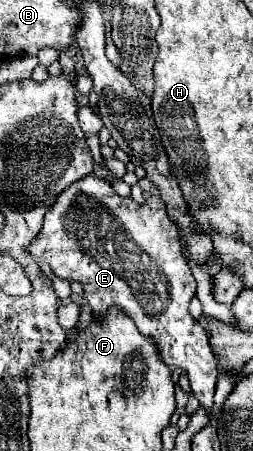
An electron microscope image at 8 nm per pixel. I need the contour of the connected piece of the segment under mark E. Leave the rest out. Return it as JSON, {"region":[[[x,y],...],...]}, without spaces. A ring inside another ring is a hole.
{"region":[[[96,175],[82,177],[80,181],[76,181],[76,185],[68,185],[68,189],[64,189],[64,193],[56,197],[52,209],[48,209],[44,217],[42,231],[28,245],[28,251],[36,257],[36,261],[44,259],[58,277],[72,279],[74,275],[84,285],[86,301],[94,317],[98,317],[96,323],[104,319],[104,315],[112,305],[120,307],[136,323],[138,331],[154,341],[160,359],[168,367],[180,367],[188,373],[192,395],[200,401],[202,407],[212,409],[214,387],[222,369],[216,361],[216,355],[212,353],[206,331],[202,329],[200,321],[194,319],[188,311],[190,299],[196,295],[196,279],[190,271],[188,259],[184,259],[182,255],[178,229],[168,219],[166,205],[152,185],[150,185],[150,199],[144,205],[138,205],[136,201],[132,201],[132,197],[128,199],[118,197],[114,189],[100,177]]]}

